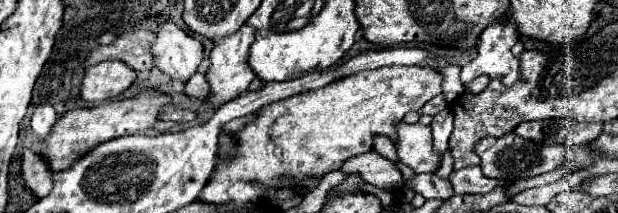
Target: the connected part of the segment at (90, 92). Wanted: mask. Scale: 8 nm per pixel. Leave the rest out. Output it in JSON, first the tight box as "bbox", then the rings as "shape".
{"bbox":[81,60,137,102],"shape":[[[107,60],[85,70],[81,84],[81,98],[87,102],[107,102],[123,94],[137,74],[117,60]]]}

